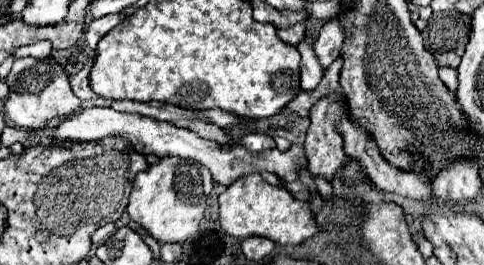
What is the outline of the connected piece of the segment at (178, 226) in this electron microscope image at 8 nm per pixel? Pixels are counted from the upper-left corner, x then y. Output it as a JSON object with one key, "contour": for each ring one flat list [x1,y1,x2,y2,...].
{"contour":[[164,157,160,163,150,165,134,179,134,189,128,201,128,215,158,243,184,243,200,233,200,221,208,205,214,181,198,161,182,157]]}

